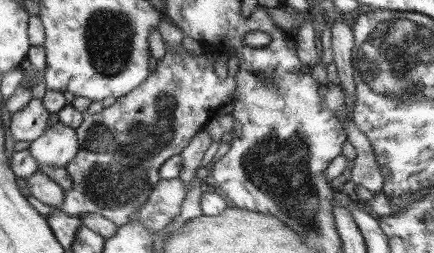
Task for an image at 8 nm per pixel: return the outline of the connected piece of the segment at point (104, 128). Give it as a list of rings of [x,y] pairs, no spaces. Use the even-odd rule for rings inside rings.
[[[178,45],[175,49],[165,48],[164,54],[157,60],[151,73],[128,94],[117,98],[113,104],[100,109],[100,112],[86,113],[82,122],[75,128],[79,150],[74,158],[63,167],[70,177],[70,188],[64,190],[64,200],[58,206],[46,206],[36,198],[29,196],[29,204],[45,219],[55,211],[70,217],[82,217],[94,213],[113,222],[117,227],[126,224],[151,195],[154,185],[159,182],[158,172],[168,158],[180,154],[192,136],[204,128],[217,110],[235,94],[235,76],[220,78],[216,76],[213,65],[208,58],[201,55],[190,55]]]

